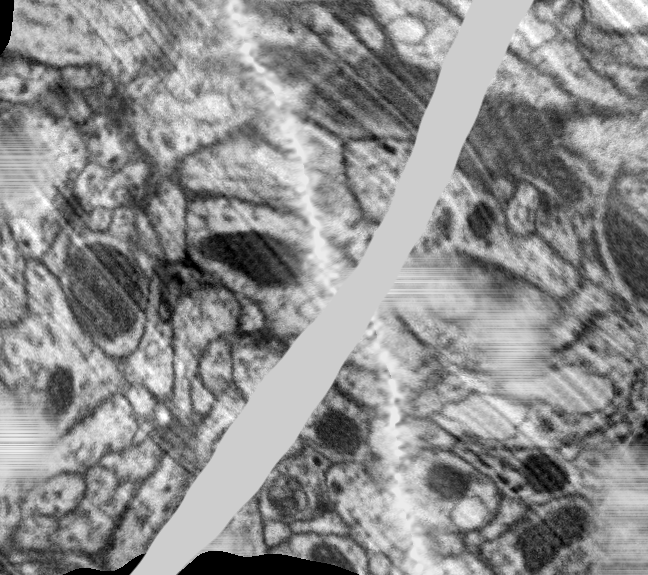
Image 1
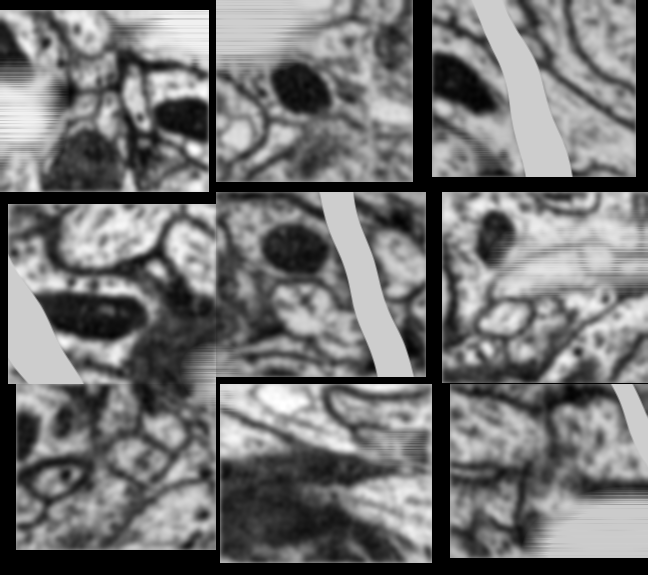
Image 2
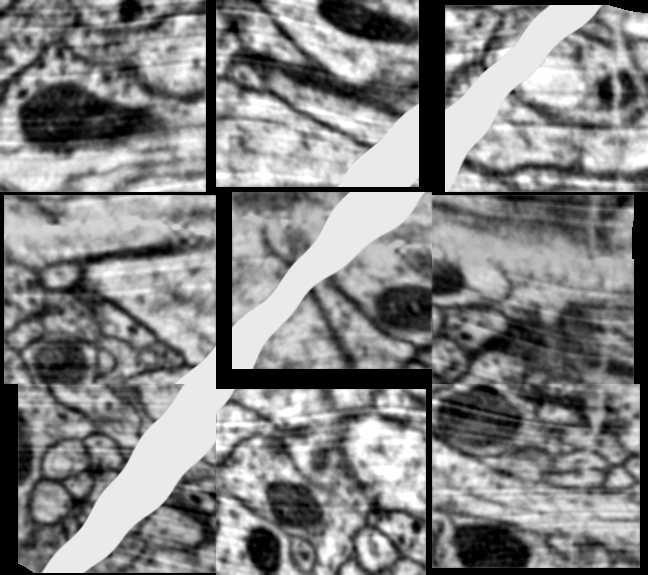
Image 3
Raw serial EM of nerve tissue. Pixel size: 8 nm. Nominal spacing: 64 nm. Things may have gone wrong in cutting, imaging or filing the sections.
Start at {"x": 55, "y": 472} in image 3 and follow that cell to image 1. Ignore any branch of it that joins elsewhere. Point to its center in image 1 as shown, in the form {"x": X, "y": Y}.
{"x": 111, "y": 424}

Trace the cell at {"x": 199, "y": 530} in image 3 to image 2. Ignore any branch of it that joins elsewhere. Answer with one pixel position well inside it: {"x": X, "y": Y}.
{"x": 585, "y": 305}

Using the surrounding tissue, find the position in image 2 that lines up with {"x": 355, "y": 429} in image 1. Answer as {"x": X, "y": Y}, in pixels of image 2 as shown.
{"x": 317, "y": 245}

